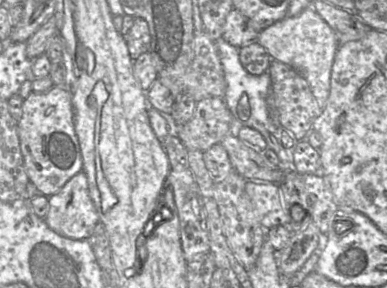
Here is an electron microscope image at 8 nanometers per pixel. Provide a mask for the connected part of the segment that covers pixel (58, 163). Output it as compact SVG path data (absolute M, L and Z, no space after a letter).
M53 86L43 93L32 92L24 99L18 136L26 174L42 195L50 197L56 194L69 179L83 170L71 98L64 86Z

